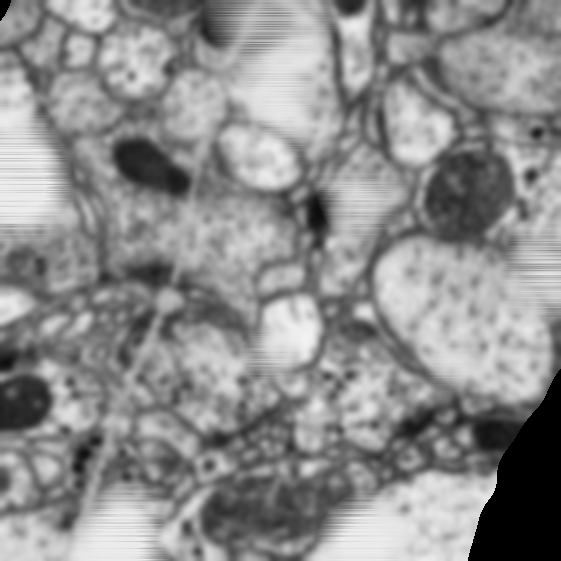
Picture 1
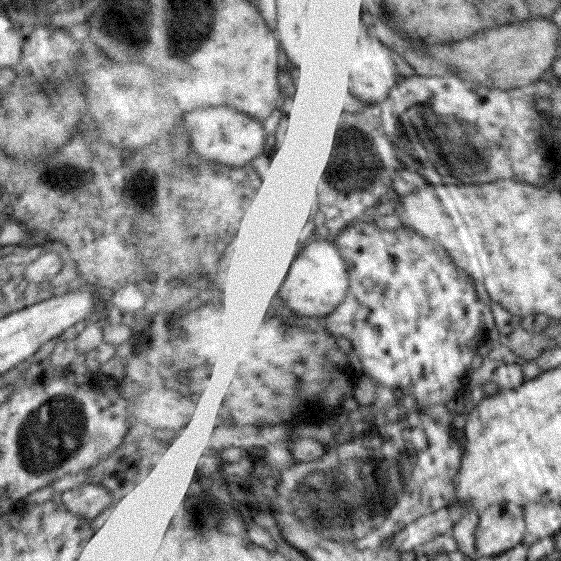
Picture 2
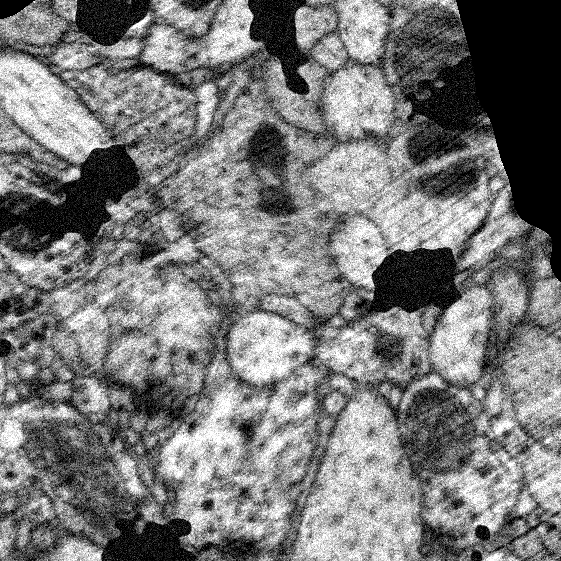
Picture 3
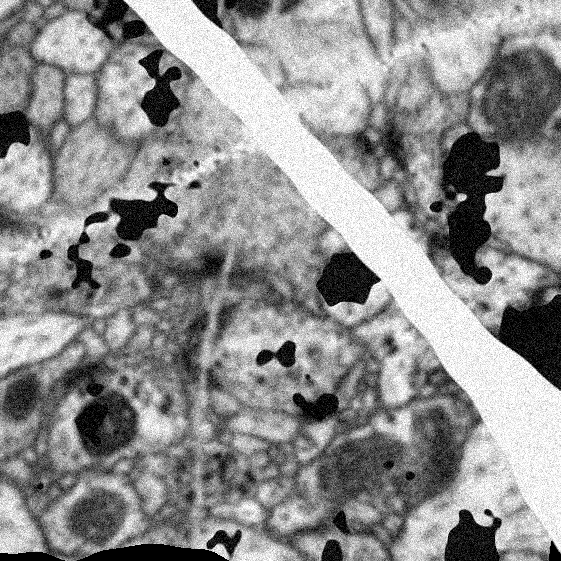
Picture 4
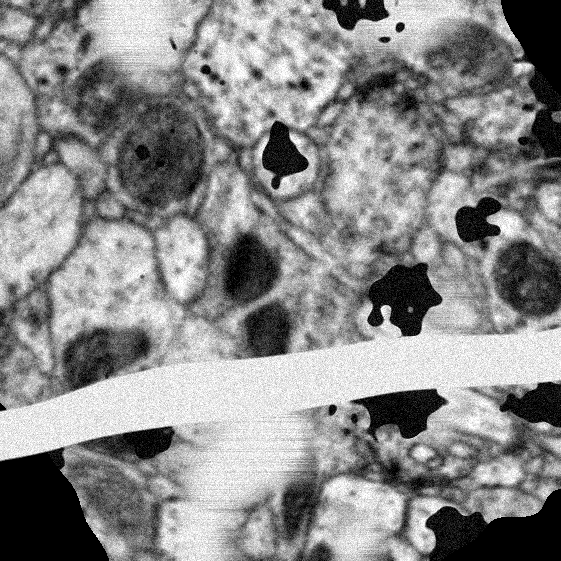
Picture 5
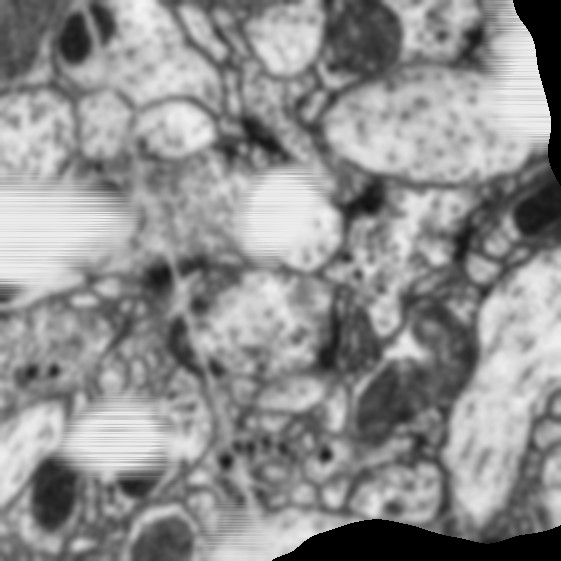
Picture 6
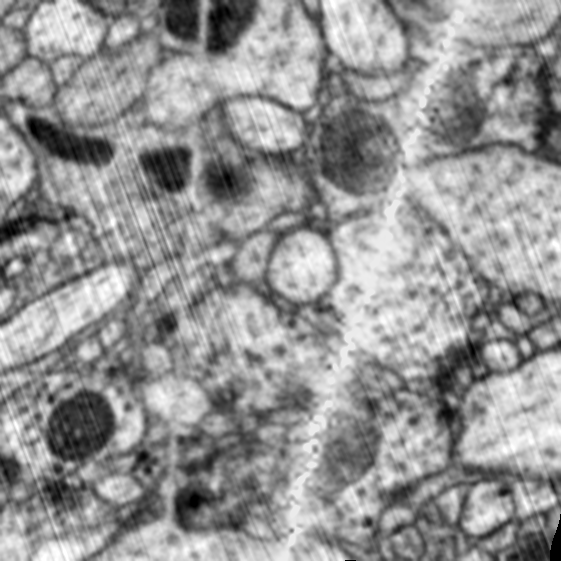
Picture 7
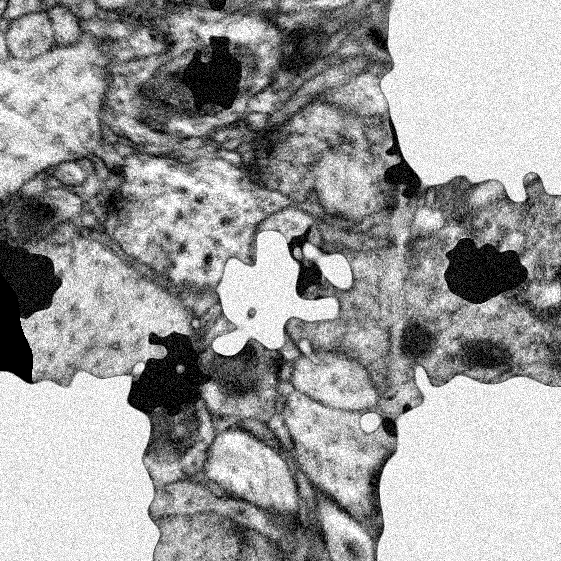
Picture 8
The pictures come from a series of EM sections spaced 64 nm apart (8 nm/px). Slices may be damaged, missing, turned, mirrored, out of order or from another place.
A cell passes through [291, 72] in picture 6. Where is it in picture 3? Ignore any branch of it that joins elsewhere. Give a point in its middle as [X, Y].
[458, 350]

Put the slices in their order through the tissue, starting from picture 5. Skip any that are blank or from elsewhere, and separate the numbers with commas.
5, 7, 2, 8, 3, 1, 4, 6

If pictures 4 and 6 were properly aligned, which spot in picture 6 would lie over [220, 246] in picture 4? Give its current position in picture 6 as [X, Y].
[159, 260]

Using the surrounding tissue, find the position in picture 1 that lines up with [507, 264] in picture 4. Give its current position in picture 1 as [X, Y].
[408, 380]

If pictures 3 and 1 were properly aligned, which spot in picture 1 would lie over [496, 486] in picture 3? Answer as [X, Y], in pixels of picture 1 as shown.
[547, 174]

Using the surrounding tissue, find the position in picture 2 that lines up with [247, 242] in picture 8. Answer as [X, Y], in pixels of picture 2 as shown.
[357, 281]

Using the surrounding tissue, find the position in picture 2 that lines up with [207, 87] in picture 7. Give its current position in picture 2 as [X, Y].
[170, 100]

